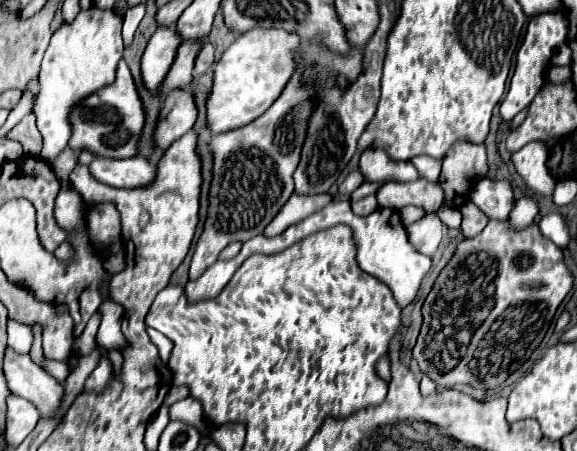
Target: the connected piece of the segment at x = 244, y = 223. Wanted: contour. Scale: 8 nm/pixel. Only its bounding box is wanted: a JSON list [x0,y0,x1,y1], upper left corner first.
[189,75,313,279]

